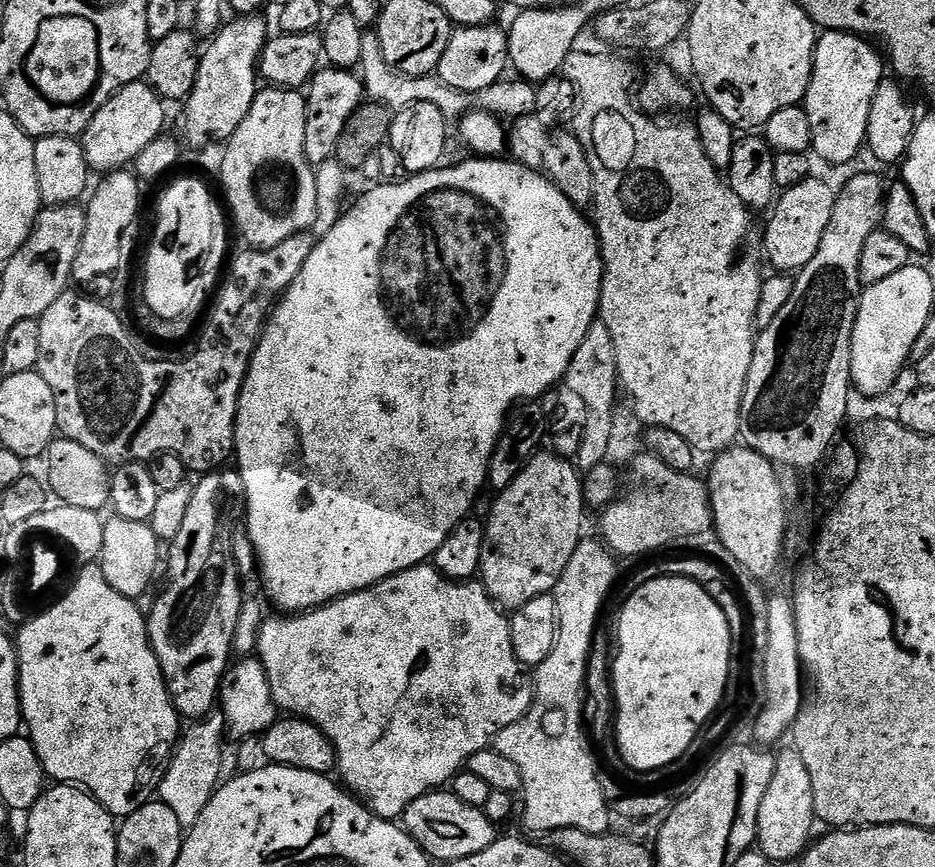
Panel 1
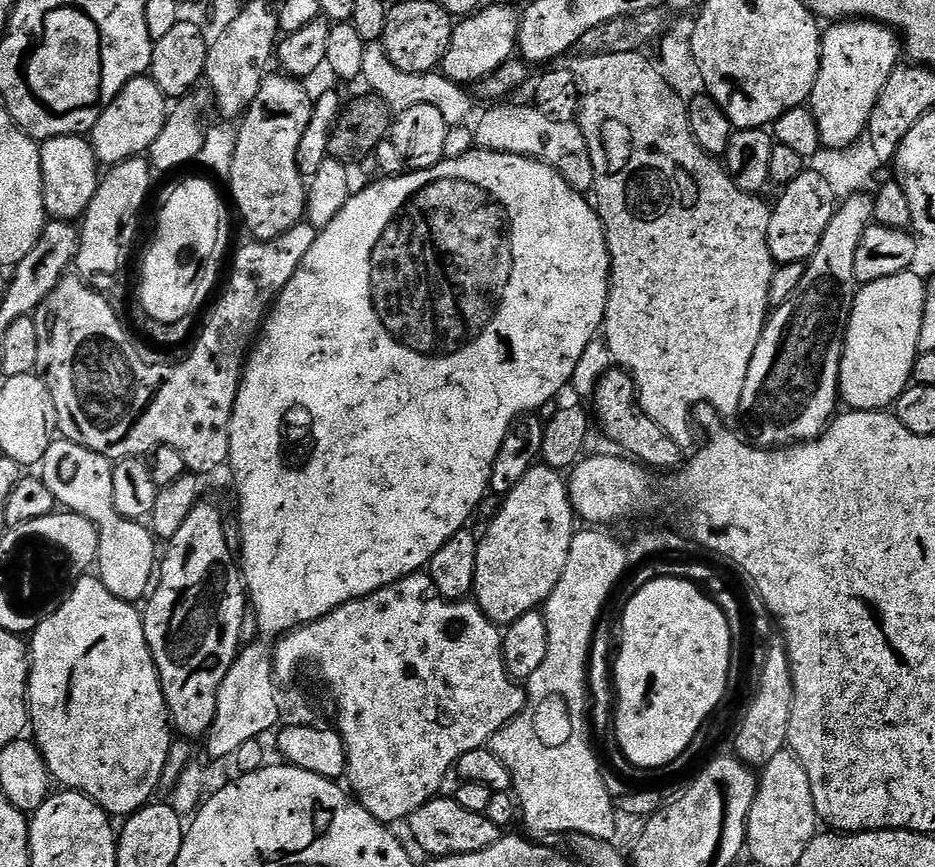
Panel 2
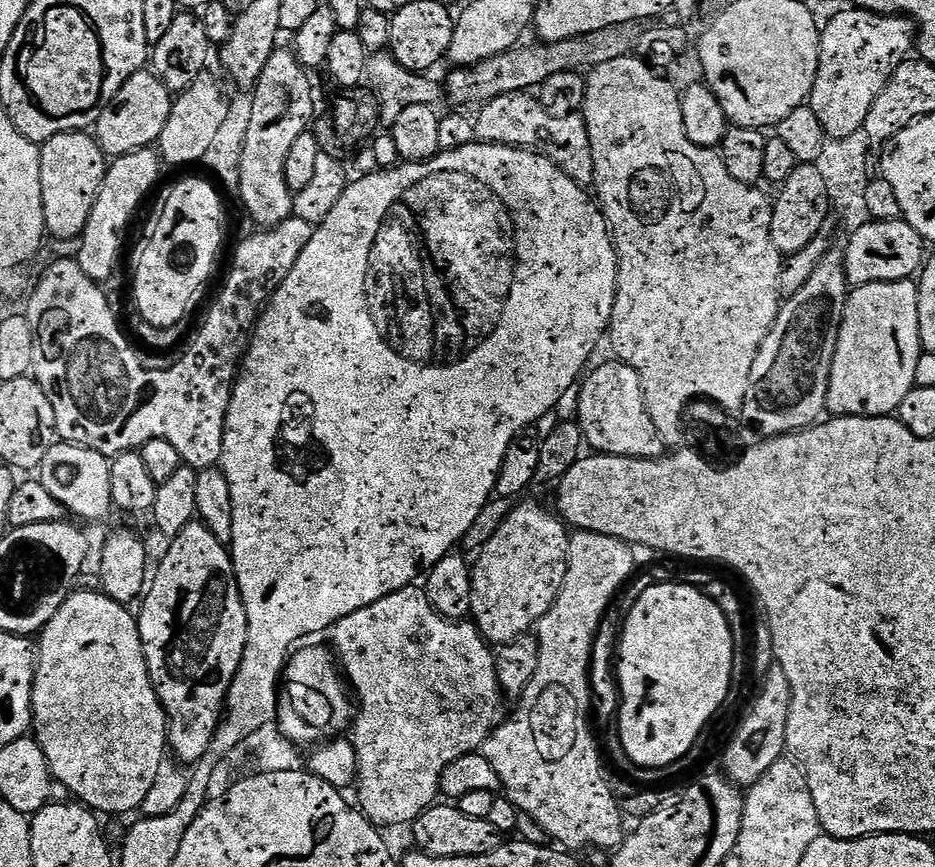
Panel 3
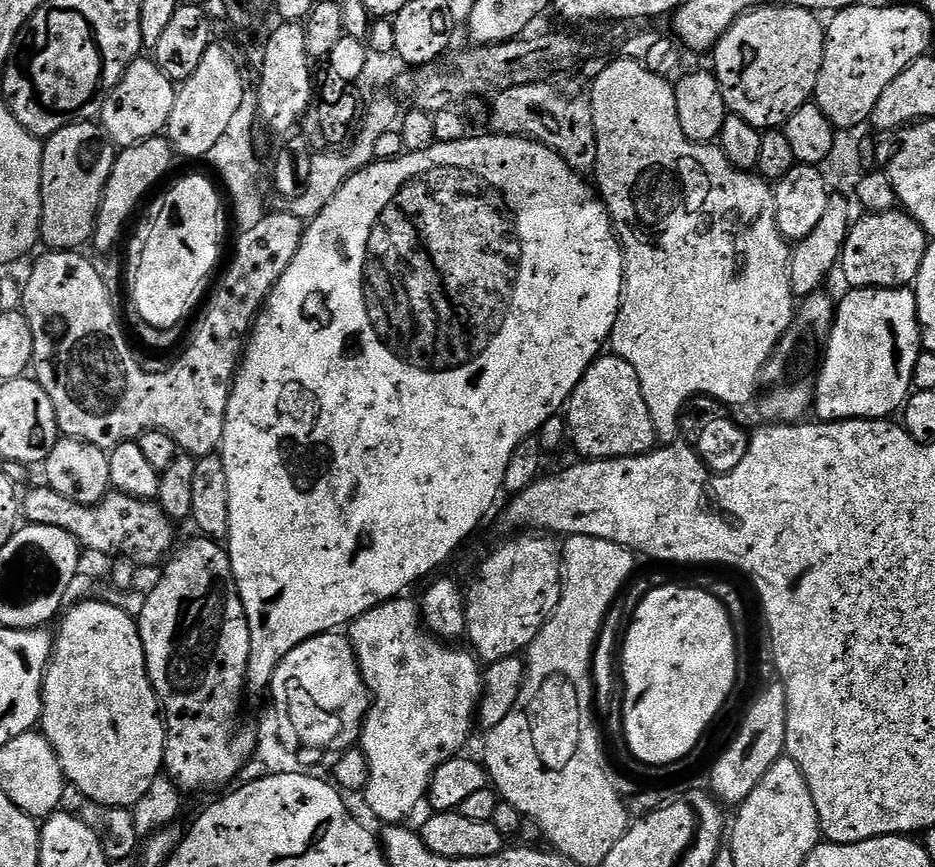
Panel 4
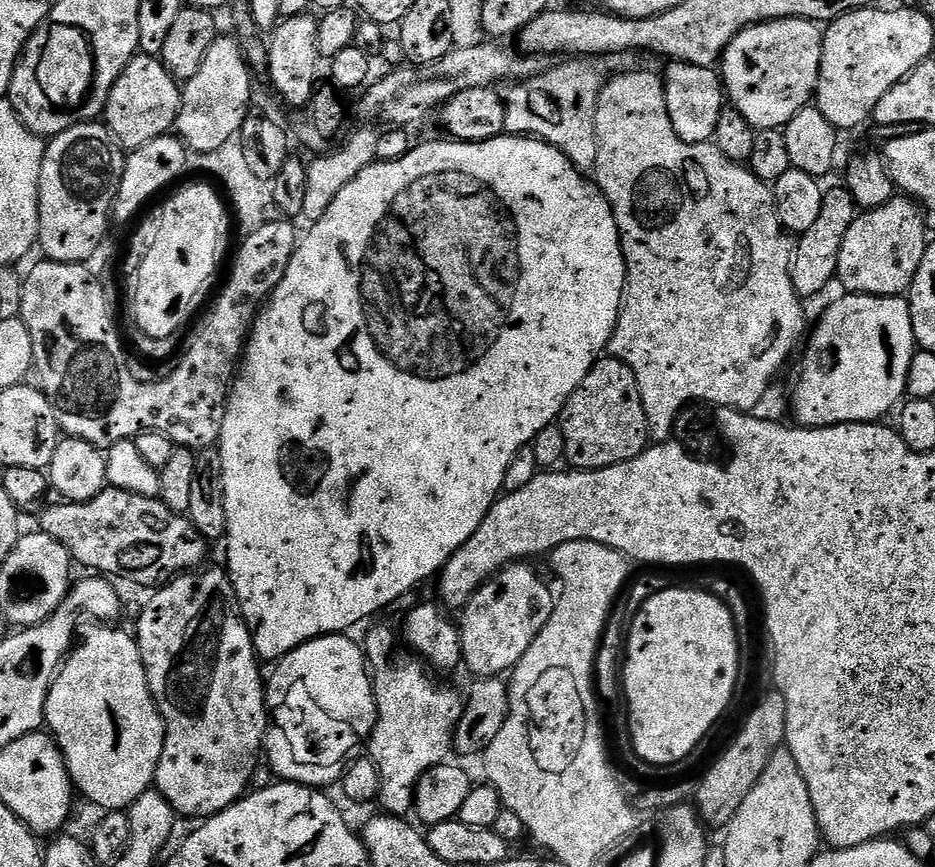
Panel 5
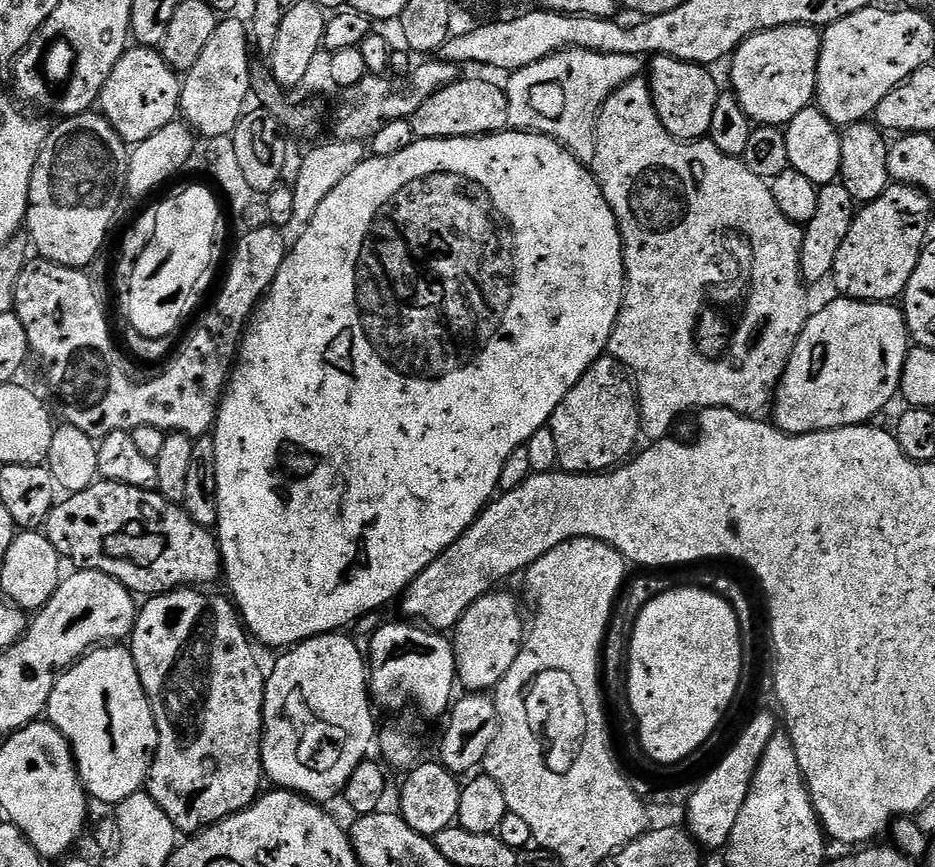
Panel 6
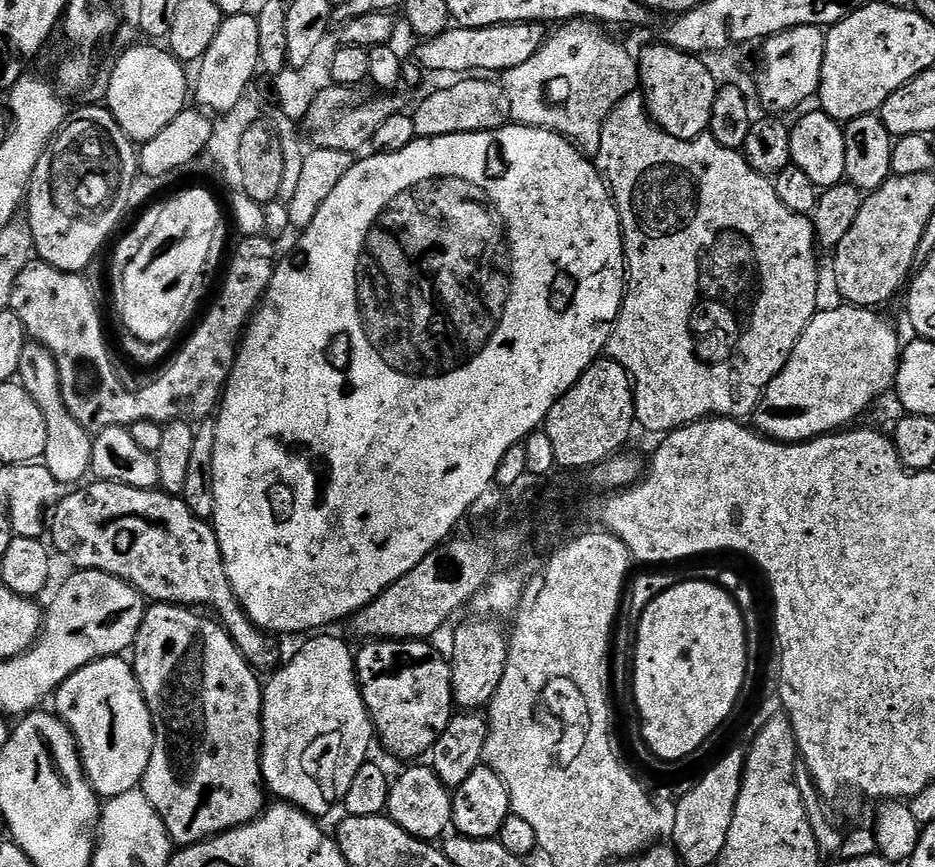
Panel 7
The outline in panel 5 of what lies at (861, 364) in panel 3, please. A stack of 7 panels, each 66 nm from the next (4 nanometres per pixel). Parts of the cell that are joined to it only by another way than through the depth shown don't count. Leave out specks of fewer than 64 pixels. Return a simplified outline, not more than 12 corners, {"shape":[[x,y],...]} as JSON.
{"shape":[[841,297],[807,337],[801,428],[883,421],[918,345],[907,299]]}

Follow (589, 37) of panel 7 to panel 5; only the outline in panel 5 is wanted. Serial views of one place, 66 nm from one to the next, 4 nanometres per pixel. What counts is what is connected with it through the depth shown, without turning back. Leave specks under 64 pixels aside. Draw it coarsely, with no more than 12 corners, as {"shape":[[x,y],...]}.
{"shape":[[568,58],[506,96],[509,133],[595,169],[606,73]]}

